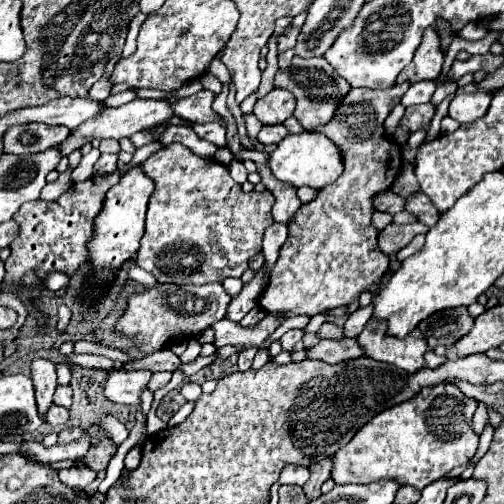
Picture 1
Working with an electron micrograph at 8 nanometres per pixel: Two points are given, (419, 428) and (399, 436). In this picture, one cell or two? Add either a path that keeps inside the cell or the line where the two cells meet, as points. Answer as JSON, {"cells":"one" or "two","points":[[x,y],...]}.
{"cells":"one","points":[[409,430]]}

